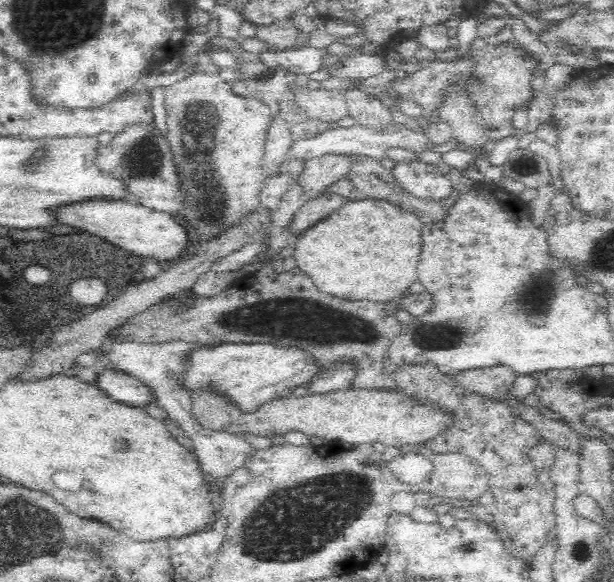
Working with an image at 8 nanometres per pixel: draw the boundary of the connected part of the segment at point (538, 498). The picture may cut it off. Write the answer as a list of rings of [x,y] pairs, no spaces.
[[[299,267],[280,273],[276,270],[268,269],[268,271],[265,272],[252,272],[245,275],[241,279],[238,279],[234,283],[230,284],[226,289],[224,289],[224,291],[216,295],[197,296],[194,305],[188,311],[185,311],[181,316],[174,316],[174,312],[172,312],[168,306],[150,306],[142,313],[130,318],[129,321],[123,325],[123,329],[127,332],[122,334],[121,337],[116,337],[116,340],[120,338],[129,338],[136,339],[138,341],[172,341],[172,339],[183,339],[184,341],[208,341],[208,339],[212,339],[212,337],[216,337],[216,335],[221,335],[221,337],[225,337],[227,341],[231,341],[232,343],[238,343],[238,341],[240,341],[242,343],[272,343],[276,345],[299,347],[300,349],[306,349],[307,351],[314,352],[313,357],[318,360],[318,363],[322,365],[322,367],[330,366],[336,362],[350,364],[350,366],[352,366],[352,370],[354,370],[352,383],[353,387],[364,387],[368,389],[394,389],[395,387],[396,389],[403,390],[404,393],[415,394],[418,398],[427,398],[427,401],[435,401],[435,405],[442,405],[444,409],[450,409],[451,412],[455,414],[456,429],[452,429],[452,431],[442,434],[435,440],[428,441],[428,447],[432,448],[432,450],[436,453],[442,453],[442,455],[448,455],[448,453],[462,453],[462,455],[472,457],[472,459],[474,459],[474,465],[484,467],[484,471],[488,473],[489,483],[488,491],[482,495],[482,507],[480,507],[480,501],[466,501],[466,499],[462,499],[462,501],[448,499],[448,501],[452,503],[452,507],[454,508],[466,507],[466,509],[470,509],[474,516],[482,517],[482,521],[495,527],[499,537],[503,541],[503,546],[509,551],[509,553],[515,558],[521,559],[525,563],[528,563],[528,561],[533,558],[533,555],[538,551],[538,549],[540,549],[540,547],[542,547],[542,545],[544,545],[544,543],[546,543],[546,541],[550,541],[550,539],[557,537],[557,522],[555,521],[555,486],[553,485],[547,471],[539,471],[530,464],[529,452],[536,445],[542,443],[543,439],[541,438],[541,435],[538,434],[538,431],[536,431],[534,427],[528,425],[524,420],[516,418],[516,416],[512,415],[512,410],[510,410],[506,404],[460,388],[460,386],[458,386],[458,384],[450,378],[449,374],[442,373],[439,366],[431,361],[422,361],[418,364],[412,364],[408,361],[396,361],[396,365],[390,368],[391,354],[389,349],[391,347],[391,343],[396,339],[396,336],[402,331],[403,328],[403,325],[394,319],[396,311],[393,310],[393,306],[393,303],[378,303],[371,302],[370,300],[350,301],[341,297],[336,297],[330,293],[324,293],[323,290],[315,284],[311,274],[306,273]]]

